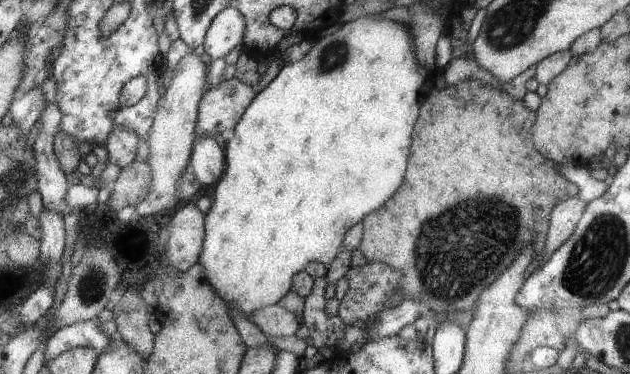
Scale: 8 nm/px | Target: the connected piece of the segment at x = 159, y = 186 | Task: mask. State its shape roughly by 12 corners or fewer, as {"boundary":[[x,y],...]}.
{"boundary":[[185,53],[148,131],[141,218],[179,201],[205,82]]}

